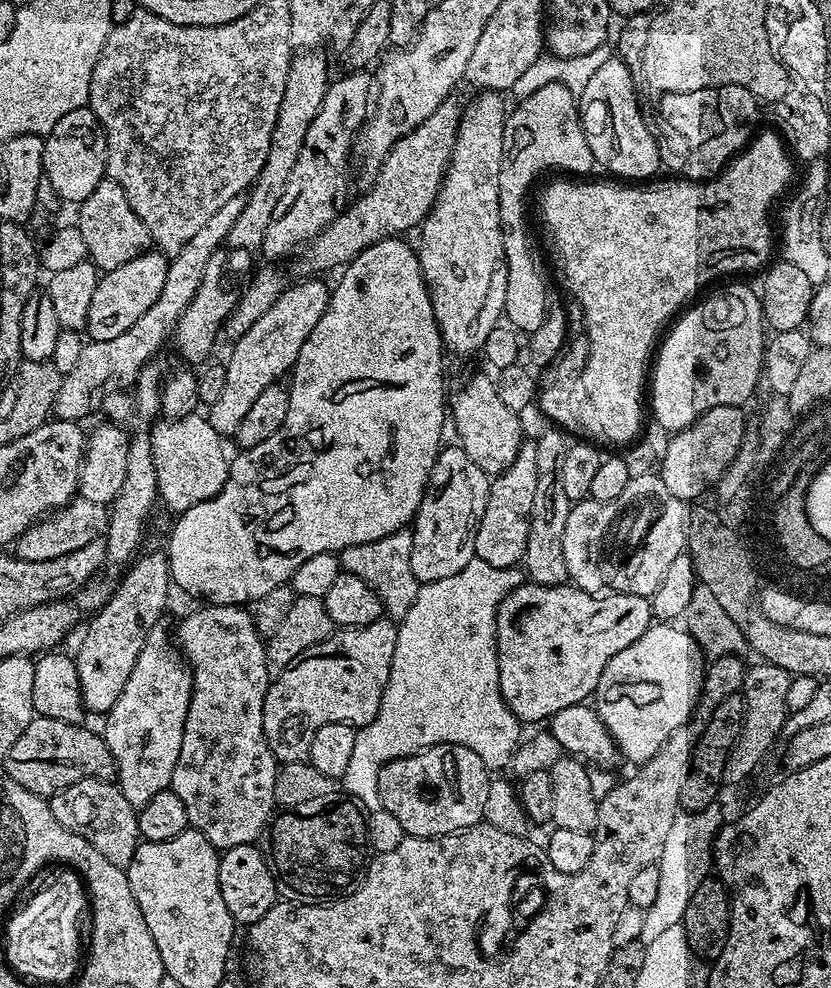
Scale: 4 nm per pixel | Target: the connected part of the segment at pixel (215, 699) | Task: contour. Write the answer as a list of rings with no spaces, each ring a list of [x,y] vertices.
[[[209,603],[204,607],[208,608],[200,608],[197,612],[190,613],[189,616],[177,626],[176,636],[174,632],[175,643],[178,645],[183,659],[186,661],[187,667],[192,673],[192,697],[190,698],[190,706],[188,707],[186,722],[182,730],[182,754],[178,754],[178,762],[174,766],[170,791],[174,794],[178,794],[178,798],[182,798],[182,806],[186,806],[189,825],[195,828],[196,831],[201,832],[217,850],[223,850],[226,848],[233,848],[234,846],[242,846],[243,844],[256,844],[257,841],[259,841],[259,836],[261,839],[262,833],[267,829],[270,823],[270,817],[273,815],[274,805],[276,804],[274,786],[276,785],[278,761],[276,755],[272,753],[270,746],[266,742],[266,734],[262,726],[264,699],[268,693],[268,686],[270,683],[268,650],[265,637],[261,636],[260,632],[254,626],[252,613],[247,607],[239,604],[214,603]]]

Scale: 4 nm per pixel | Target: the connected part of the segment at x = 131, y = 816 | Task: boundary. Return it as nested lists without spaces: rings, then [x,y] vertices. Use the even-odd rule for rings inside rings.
[[[83,780],[74,782],[62,790],[58,790],[50,798],[52,813],[66,830],[86,838],[106,862],[114,866],[127,869],[130,861],[134,858],[134,850],[140,843],[140,831],[138,830],[137,809],[126,802],[119,787],[115,783],[106,780]]]

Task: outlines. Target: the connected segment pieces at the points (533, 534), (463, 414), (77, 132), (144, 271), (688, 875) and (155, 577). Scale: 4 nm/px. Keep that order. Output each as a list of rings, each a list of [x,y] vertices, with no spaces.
[[[552,431],[556,432],[544,432],[534,440],[538,450],[538,490],[534,490],[534,506],[530,510],[530,534],[522,561],[527,579],[542,586],[569,583],[566,558],[562,554],[562,534],[566,534],[566,518],[570,518],[574,503],[566,498],[566,489],[562,486],[562,458],[566,458],[568,444],[564,440],[563,431]]]
[[[490,375],[472,376],[456,392],[456,397],[450,400],[450,420],[456,423],[456,436],[459,447],[465,454],[489,476],[495,478],[501,476],[506,470],[510,470],[512,463],[518,458],[518,450],[525,443],[526,436],[520,429],[521,417],[502,398],[498,398],[496,381]]]
[[[85,106],[78,110],[70,110],[66,118],[61,118],[58,126],[50,130],[44,137],[44,153],[42,154],[43,179],[54,186],[54,194],[65,205],[79,206],[106,179],[106,138],[98,118],[92,109]]]
[[[149,250],[143,256],[134,258],[134,262],[125,262],[118,270],[103,273],[96,281],[94,298],[90,301],[90,310],[86,313],[86,336],[89,341],[110,342],[118,334],[126,334],[162,294],[166,282],[166,270],[169,257],[159,250]]]
[[[714,803],[702,811],[681,811],[676,814],[674,823],[666,834],[662,854],[657,860],[658,886],[651,902],[645,907],[642,930],[638,934],[643,945],[653,943],[656,936],[667,931],[667,928],[683,923],[691,893],[699,881],[710,874],[712,868],[712,843],[724,824],[720,807],[719,803]]]
[[[163,551],[143,552],[127,565],[128,573],[93,615],[96,617],[89,622],[80,640],[80,649],[74,652],[80,694],[89,713],[107,714],[114,702],[118,702],[118,694],[122,694],[122,686],[126,686],[134,662],[138,662],[144,640],[161,623],[160,615],[168,604],[170,577],[167,555]]]

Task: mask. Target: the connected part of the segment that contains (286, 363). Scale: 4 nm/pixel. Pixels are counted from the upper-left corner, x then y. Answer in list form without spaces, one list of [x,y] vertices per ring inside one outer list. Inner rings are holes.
[[[304,278],[301,284],[285,287],[282,295],[246,330],[246,334],[235,337],[232,353],[226,359],[226,386],[218,402],[207,405],[206,415],[210,426],[221,438],[235,437],[238,422],[250,410],[250,405],[266,386],[283,381],[296,365],[298,354],[302,350],[306,338],[310,338],[310,330],[318,326],[318,318],[328,305],[329,285],[324,285],[320,278]]]

